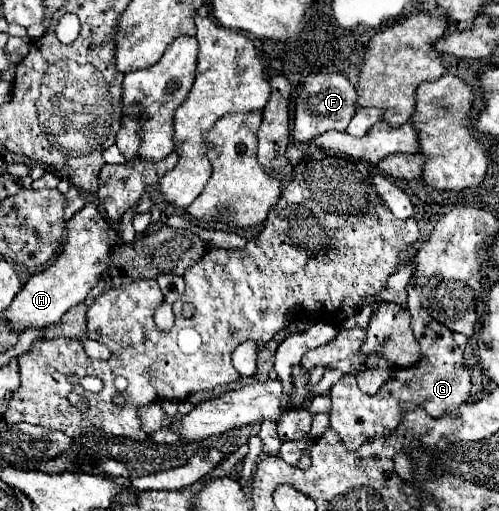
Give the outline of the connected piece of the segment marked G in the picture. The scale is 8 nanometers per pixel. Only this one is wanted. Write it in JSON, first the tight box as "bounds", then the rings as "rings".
{"bounds":[330,276,470,450],"rings":[[[414,276],[408,284],[408,310],[412,314],[412,330],[420,344],[424,358],[412,368],[398,368],[390,380],[372,396],[360,392],[355,376],[348,374],[330,388],[332,408],[330,408],[330,428],[338,432],[338,436],[346,442],[350,450],[358,450],[360,444],[370,436],[386,436],[390,434],[402,414],[422,406],[430,416],[440,418],[446,412],[454,412],[466,398],[470,396],[470,374],[464,364],[464,356],[460,346],[454,342],[452,332],[434,322],[430,312],[422,306],[422,288],[426,286],[426,278]]]}

